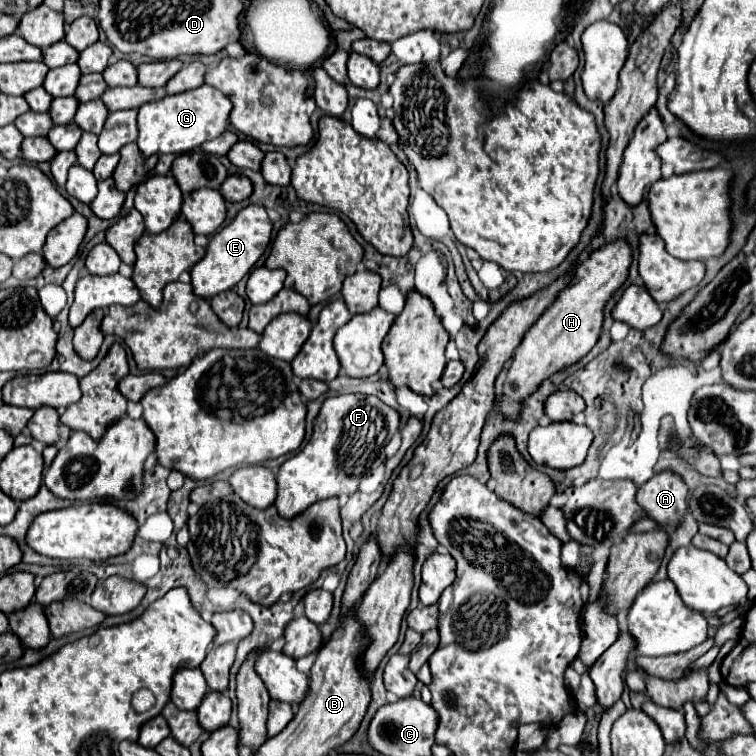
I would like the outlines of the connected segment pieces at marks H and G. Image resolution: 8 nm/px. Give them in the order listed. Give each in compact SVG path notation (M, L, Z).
M617 240L601 246L585 262L577 266L569 286L561 290L557 300L543 312L543 316L535 322L535 326L529 328L523 342L517 346L513 364L503 382L503 398L501 398L503 414L517 418L521 400L525 396L535 392L537 386L557 370L581 360L595 346L601 334L603 306L609 300L609 296L625 282L629 264L631 264L631 248L627 246L627 242Z
M199 86L189 92L181 92L175 96L165 96L163 100L149 102L139 108L137 128L139 138L137 146L145 158L153 154L185 154L201 146L207 138L217 138L229 122L231 102L225 94L221 94L213 86Z

